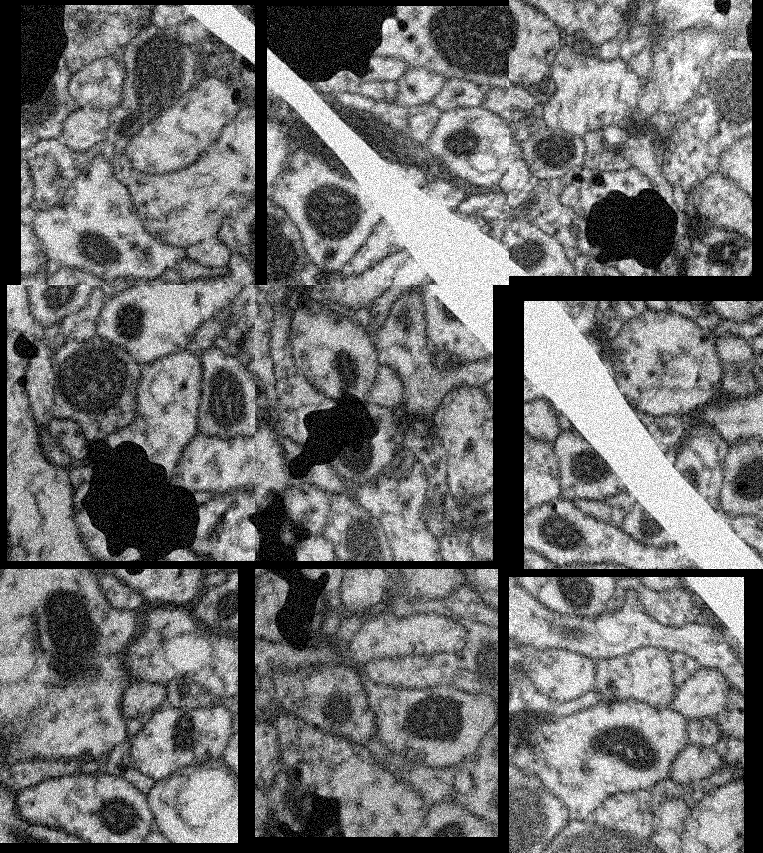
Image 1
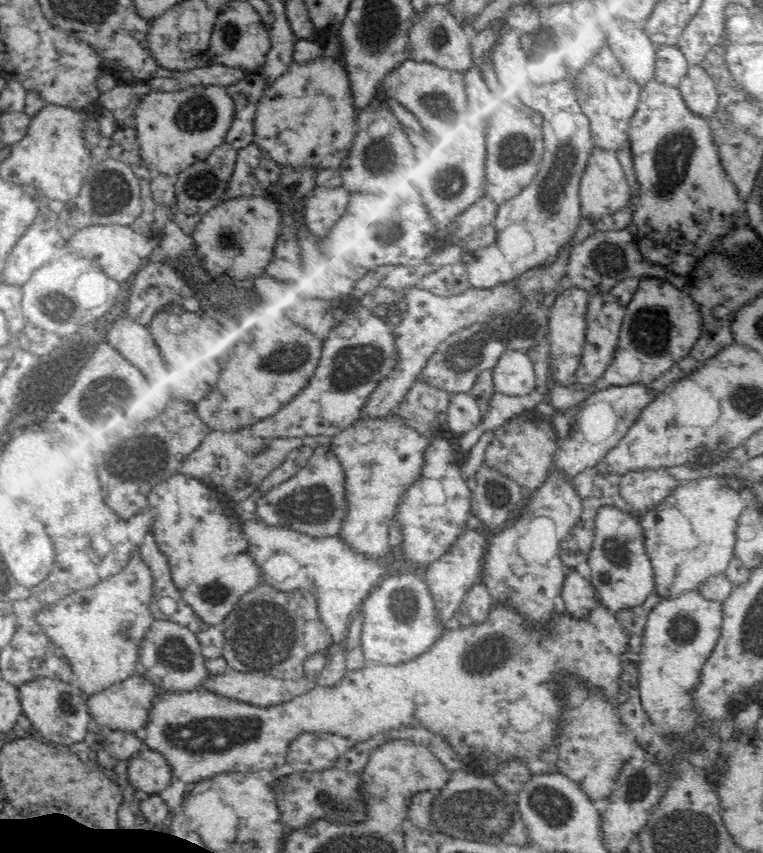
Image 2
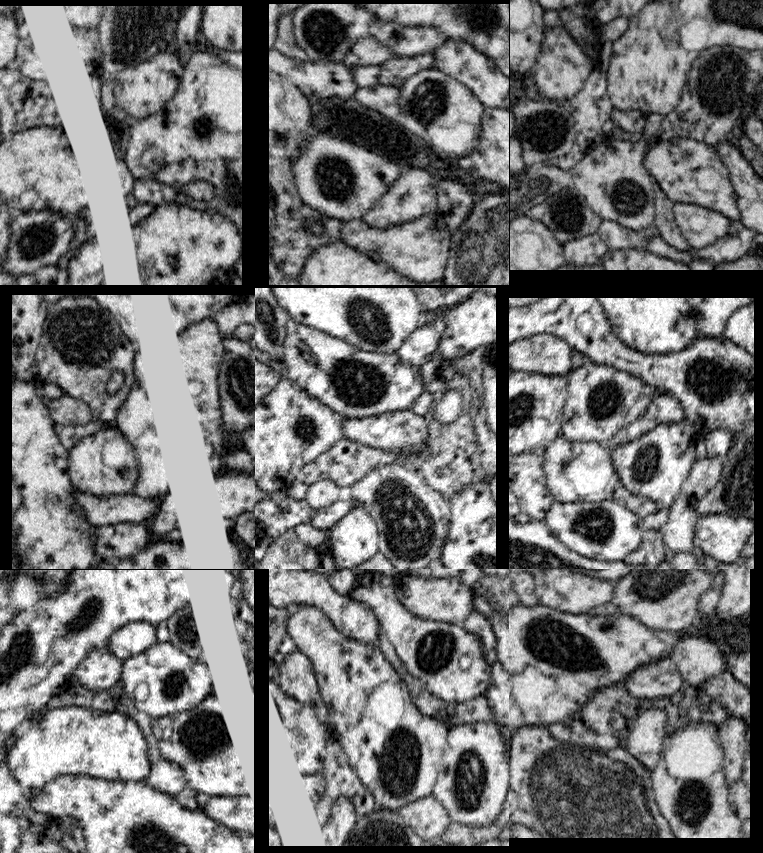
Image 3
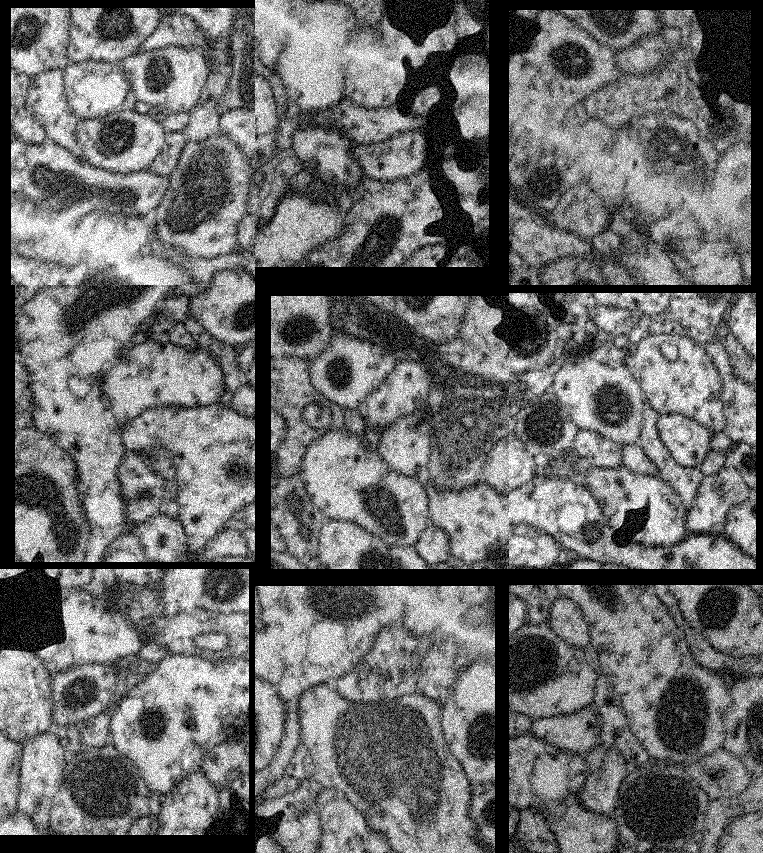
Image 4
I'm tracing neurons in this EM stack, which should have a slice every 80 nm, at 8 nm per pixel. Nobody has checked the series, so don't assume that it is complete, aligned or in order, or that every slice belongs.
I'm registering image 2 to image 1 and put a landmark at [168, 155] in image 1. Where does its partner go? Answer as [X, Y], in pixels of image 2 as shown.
[35, 547]

